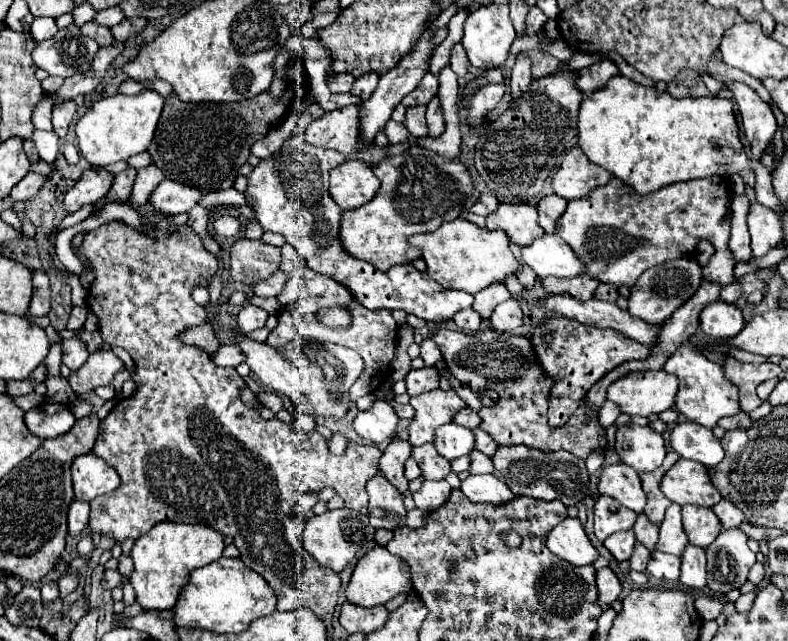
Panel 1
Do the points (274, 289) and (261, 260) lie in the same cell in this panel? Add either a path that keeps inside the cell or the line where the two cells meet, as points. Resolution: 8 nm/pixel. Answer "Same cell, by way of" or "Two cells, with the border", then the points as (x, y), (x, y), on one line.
Two cells, with the border (251, 287), (255, 283), (264, 281), (266, 278), (269, 278), (272, 274), (274, 274), (274, 272), (277, 272), (279, 270)

